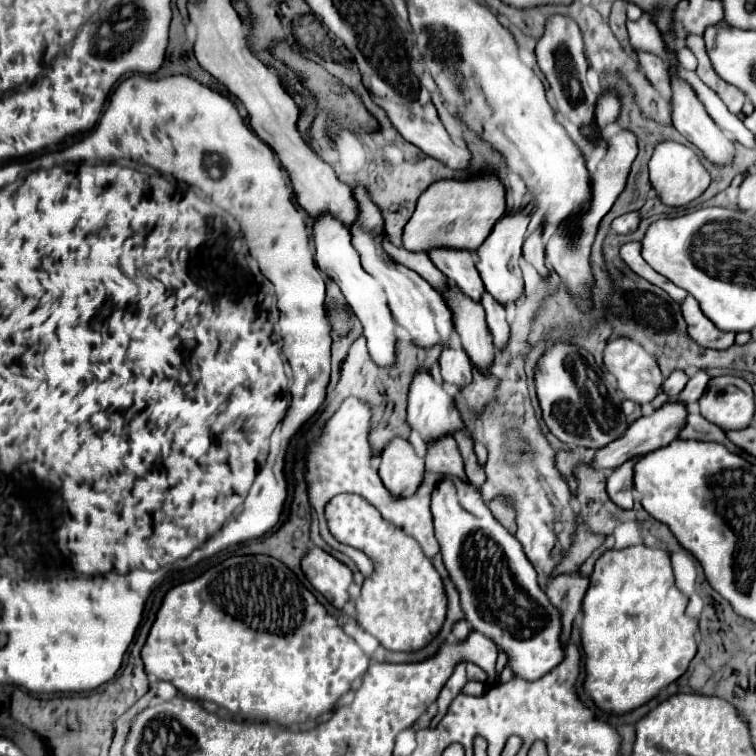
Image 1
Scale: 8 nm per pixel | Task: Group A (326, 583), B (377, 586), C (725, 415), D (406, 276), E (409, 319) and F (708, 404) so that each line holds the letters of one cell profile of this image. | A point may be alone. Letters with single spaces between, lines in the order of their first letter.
A
B
C F
D E

